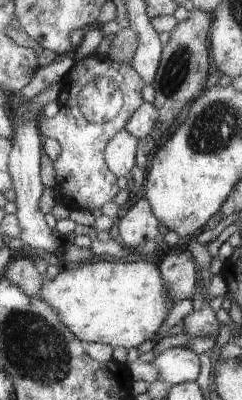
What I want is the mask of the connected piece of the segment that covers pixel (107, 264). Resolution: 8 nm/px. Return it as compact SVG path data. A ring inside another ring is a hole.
M108 258L86 260L84 264L76 264L74 268L56 272L54 279L47 279L42 284L39 297L58 314L62 324L87 346L91 343L103 343L113 350L122 346L130 351L145 341L154 339L164 318L167 318L166 314L171 312L169 289L166 289L165 280L158 268L159 266L144 260L132 264L128 264L126 260L112 261Z

